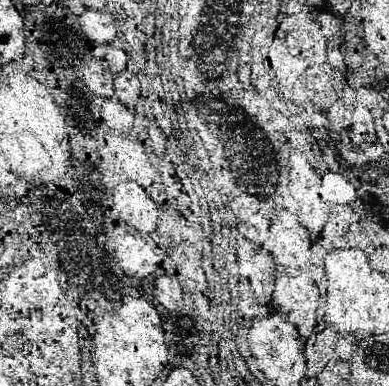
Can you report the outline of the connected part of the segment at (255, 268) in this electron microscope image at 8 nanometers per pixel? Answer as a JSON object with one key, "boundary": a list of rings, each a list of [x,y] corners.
{"boundary":[[[260,249],[254,259],[252,259],[252,271],[250,271],[250,281],[256,293],[256,301],[262,305],[268,305],[272,301],[274,293],[274,263],[272,257],[266,249]]]}

